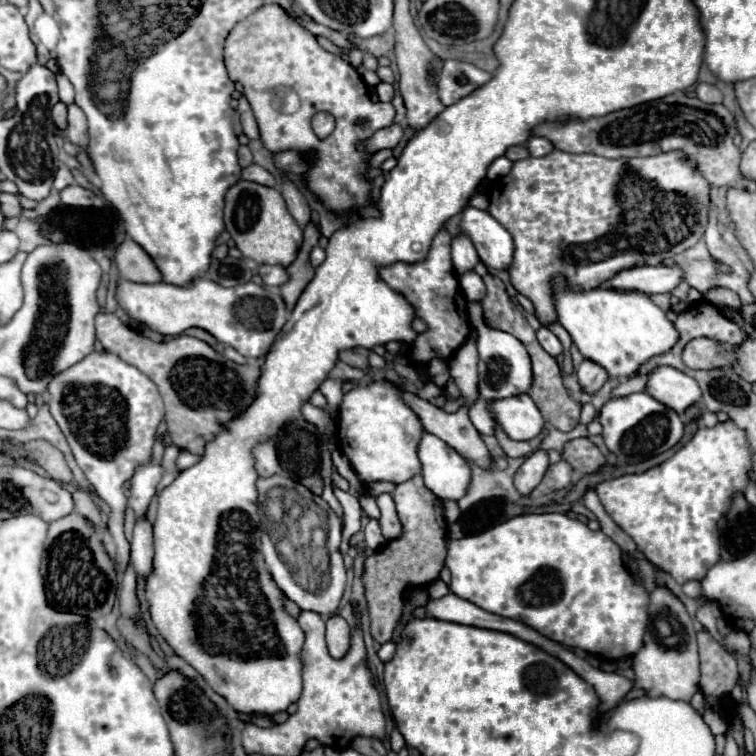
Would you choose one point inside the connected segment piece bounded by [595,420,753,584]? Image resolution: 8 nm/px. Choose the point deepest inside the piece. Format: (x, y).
(671, 511)

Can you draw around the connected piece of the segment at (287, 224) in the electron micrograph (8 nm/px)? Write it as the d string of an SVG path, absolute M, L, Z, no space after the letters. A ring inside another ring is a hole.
M239 180L225 194L225 228L241 254L257 264L289 266L303 242L303 228L289 214L281 192L247 180Z

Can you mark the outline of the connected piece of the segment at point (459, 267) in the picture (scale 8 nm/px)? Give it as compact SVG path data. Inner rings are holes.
M461 234L451 242L451 258L453 258L453 268L457 276L463 276L465 272L475 270L475 266L479 264L479 256L471 240Z

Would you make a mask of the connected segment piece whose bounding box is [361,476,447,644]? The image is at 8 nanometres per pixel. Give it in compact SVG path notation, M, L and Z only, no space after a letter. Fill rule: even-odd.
M413 476L411 480L397 484L391 496L403 524L403 534L395 540L389 540L379 552L373 552L365 560L365 570L361 576L371 618L371 636L379 644L391 640L401 620L403 592L411 586L421 586L437 580L447 552L447 522L443 516L443 502L425 488L423 478Z

